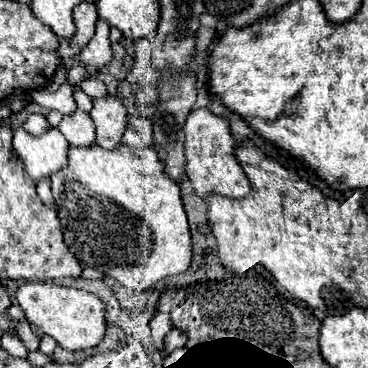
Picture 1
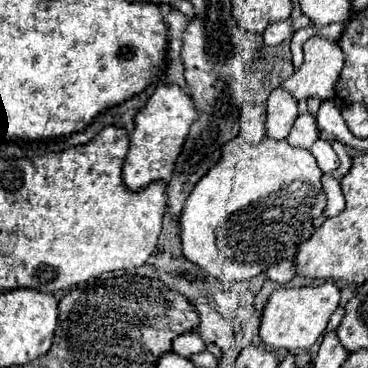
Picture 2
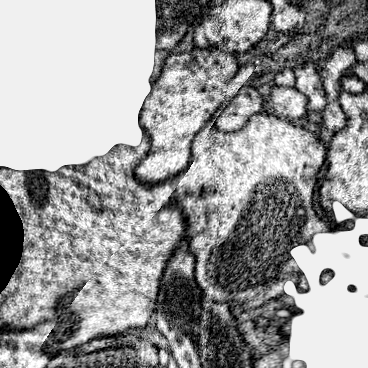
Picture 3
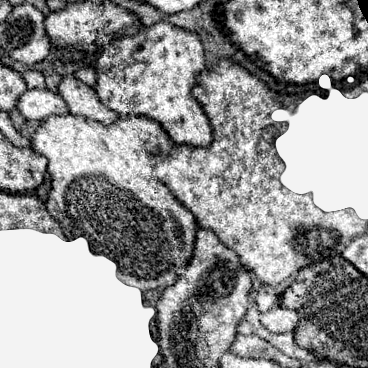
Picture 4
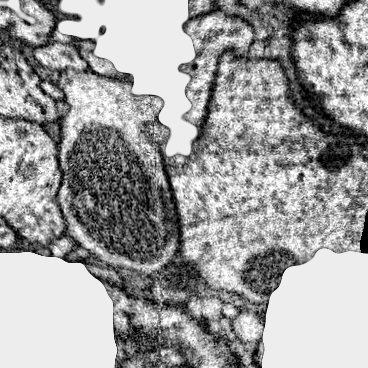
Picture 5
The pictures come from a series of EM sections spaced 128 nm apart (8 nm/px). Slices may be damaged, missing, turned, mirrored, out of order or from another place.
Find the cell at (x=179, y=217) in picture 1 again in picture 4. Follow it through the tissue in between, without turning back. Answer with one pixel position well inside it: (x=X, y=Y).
(x=132, y=235)

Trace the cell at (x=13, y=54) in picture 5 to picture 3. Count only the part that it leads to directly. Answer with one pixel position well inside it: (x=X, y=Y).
(x=359, y=156)

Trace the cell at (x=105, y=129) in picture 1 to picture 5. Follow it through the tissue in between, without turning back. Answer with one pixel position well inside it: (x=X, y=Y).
(x=57, y=56)

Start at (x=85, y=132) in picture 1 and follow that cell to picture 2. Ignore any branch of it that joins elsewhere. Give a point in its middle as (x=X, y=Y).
(x=303, y=132)

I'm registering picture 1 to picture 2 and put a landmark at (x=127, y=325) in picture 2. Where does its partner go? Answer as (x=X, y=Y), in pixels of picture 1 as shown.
(x=230, y=329)

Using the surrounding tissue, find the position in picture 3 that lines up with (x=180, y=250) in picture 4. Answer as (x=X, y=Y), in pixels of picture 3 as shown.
(x=208, y=276)

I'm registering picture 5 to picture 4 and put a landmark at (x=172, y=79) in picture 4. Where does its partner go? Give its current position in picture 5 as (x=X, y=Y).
(x=206, y=74)

